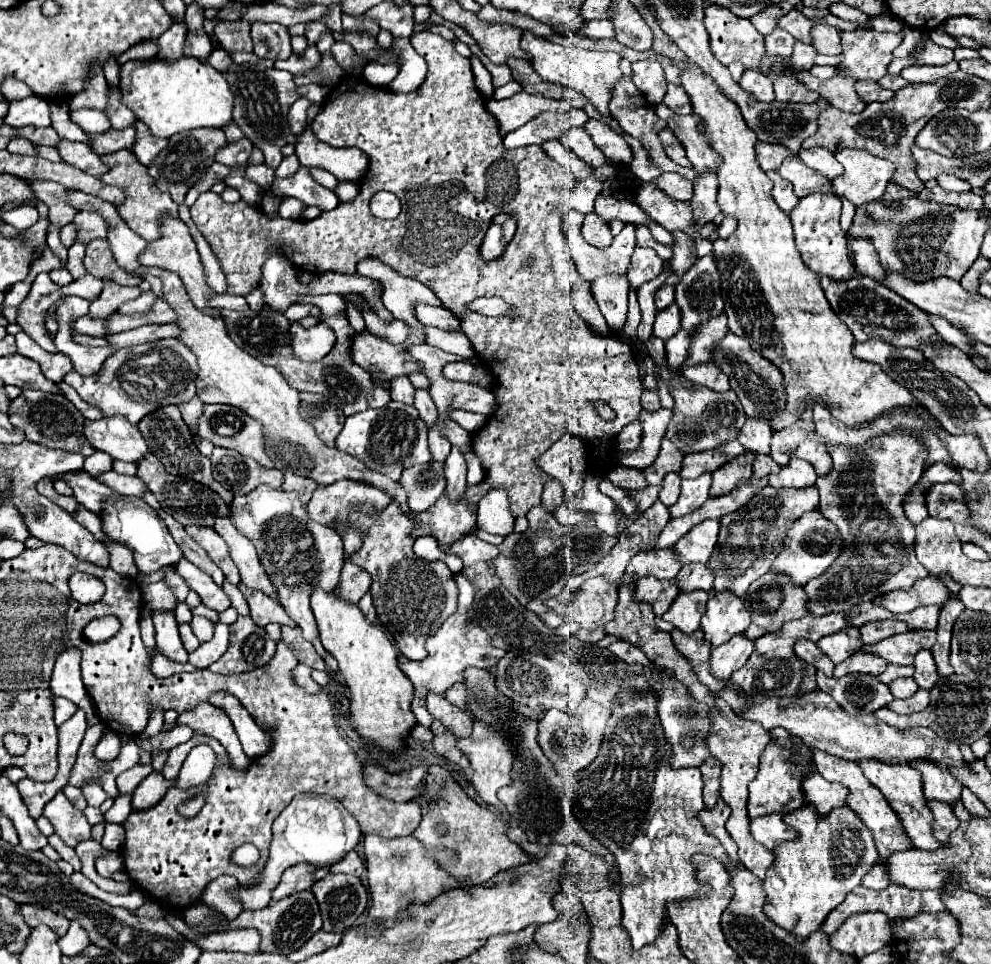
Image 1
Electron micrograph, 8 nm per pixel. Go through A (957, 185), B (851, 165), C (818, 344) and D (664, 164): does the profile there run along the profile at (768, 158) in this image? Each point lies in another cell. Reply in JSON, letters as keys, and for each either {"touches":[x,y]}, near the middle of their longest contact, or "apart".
{"A":"apart","B":"apart","C":{"touches":[755,158]},"D":"apart"}

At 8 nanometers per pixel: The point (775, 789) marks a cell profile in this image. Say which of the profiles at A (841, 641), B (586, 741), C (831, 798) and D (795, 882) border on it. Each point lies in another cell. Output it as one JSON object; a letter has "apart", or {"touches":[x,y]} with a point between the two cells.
{"A":"apart","B":"apart","C":{"touches":[801,785]},"D":{"touches":[795,809]}}

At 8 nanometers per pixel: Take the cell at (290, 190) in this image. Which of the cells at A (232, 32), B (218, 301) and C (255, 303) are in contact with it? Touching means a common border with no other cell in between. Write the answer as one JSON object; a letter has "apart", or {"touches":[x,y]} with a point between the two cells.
{"A":"apart","B":"apart","C":"apart"}

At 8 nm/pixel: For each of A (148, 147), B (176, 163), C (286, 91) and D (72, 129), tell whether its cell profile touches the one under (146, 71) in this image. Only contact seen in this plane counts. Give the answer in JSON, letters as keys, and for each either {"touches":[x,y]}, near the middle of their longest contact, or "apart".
{"A":{"touches":[151,131]},"B":{"touches":[195,129]},"C":{"touches":[233,101]},"D":"apart"}

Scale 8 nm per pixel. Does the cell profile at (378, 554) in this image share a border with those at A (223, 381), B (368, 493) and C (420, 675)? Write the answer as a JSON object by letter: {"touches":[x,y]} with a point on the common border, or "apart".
{"A":{"touches":[407,516]},"B":{"touches":[362,542]},"C":{"touches":[439,627]}}

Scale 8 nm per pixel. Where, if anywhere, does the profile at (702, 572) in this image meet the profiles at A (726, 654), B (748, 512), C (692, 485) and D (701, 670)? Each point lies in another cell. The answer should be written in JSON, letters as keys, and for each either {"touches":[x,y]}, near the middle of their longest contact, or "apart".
{"A":"apart","B":{"touches":[714,575]},"C":"apart","D":"apart"}

